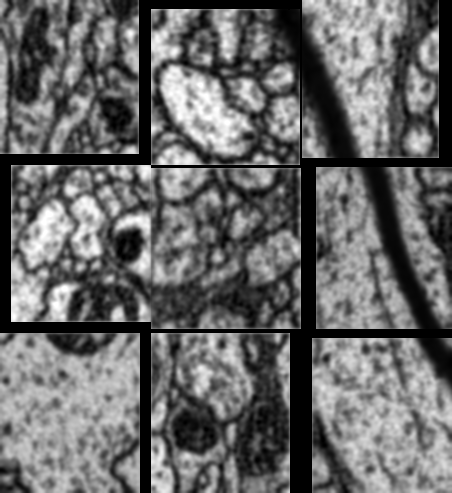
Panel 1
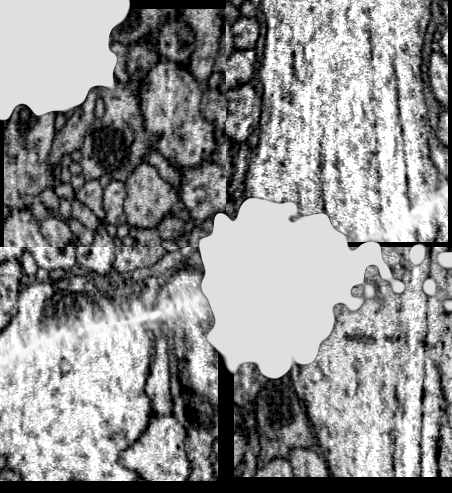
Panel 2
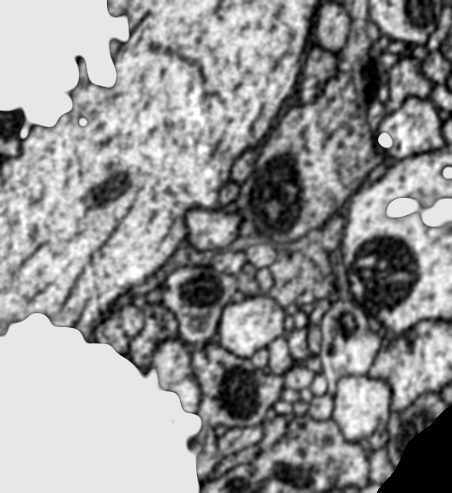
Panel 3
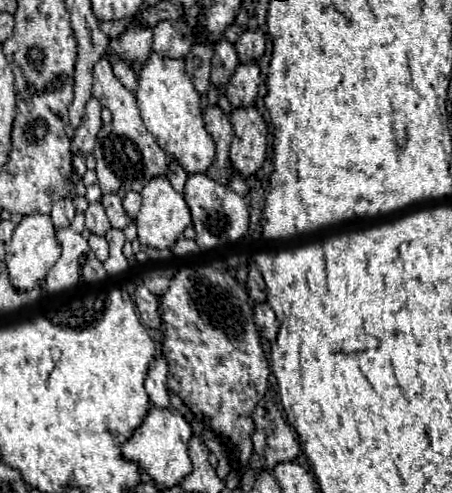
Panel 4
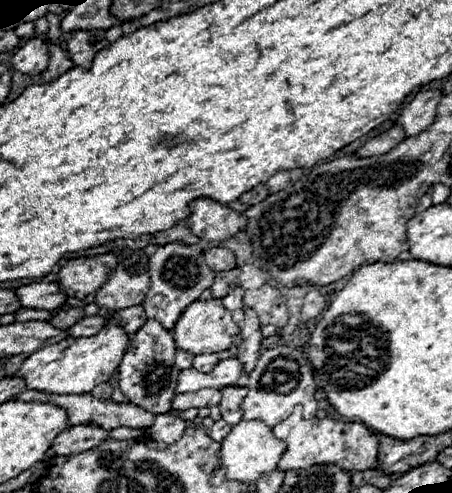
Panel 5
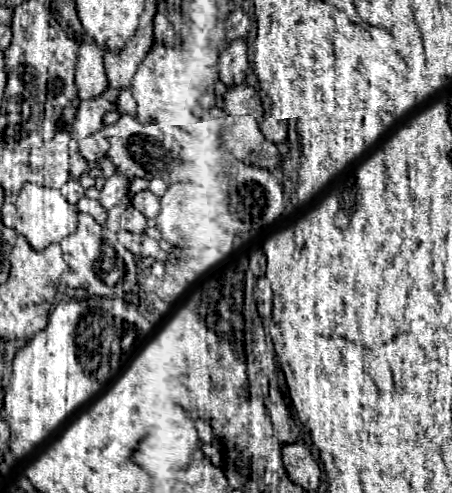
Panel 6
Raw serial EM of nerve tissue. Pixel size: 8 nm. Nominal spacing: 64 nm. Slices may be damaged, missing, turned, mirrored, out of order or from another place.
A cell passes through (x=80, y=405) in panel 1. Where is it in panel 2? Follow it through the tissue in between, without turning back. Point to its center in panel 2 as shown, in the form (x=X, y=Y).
(x=59, y=400)

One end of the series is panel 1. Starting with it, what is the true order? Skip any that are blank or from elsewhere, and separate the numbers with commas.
1, 2, 4, 3, 6, 5

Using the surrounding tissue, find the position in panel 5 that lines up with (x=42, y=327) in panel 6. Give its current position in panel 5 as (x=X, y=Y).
(x=362, y=422)

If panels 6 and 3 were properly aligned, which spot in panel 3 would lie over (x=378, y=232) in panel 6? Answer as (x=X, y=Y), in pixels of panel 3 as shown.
(x=117, y=143)

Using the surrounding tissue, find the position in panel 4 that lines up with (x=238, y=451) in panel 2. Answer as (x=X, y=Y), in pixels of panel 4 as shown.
(x=225, y=467)

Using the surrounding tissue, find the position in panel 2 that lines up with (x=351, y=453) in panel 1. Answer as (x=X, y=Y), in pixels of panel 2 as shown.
(x=330, y=430)

